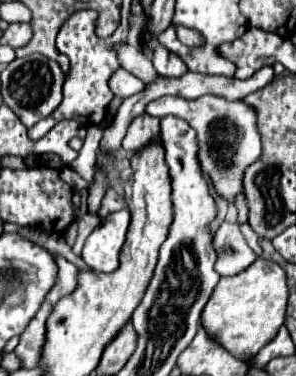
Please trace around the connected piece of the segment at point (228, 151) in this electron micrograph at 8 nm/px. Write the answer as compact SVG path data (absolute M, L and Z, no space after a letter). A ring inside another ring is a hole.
M205 95L195 101L187 101L181 97L161 97L147 105L147 114L159 119L167 115L181 117L197 131L201 169L211 177L217 195L233 203L235 193L243 191L241 179L243 179L245 167L257 161L261 155L261 139L255 127L255 111L247 107L243 101L225 101L221 97ZM229 129L237 131L237 139L233 143L227 141L231 137Z

